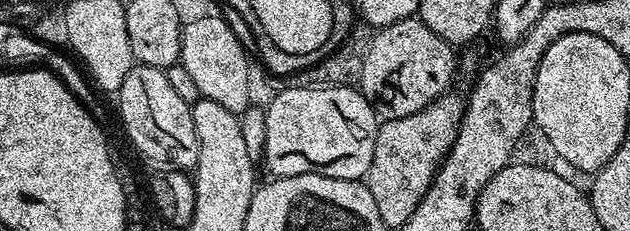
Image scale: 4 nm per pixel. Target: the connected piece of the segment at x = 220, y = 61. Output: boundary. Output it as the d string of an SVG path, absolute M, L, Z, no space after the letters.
M208 16L182 26L182 48L179 65L190 72L200 97L218 100L222 108L241 114L246 107L253 105L252 74L248 71L248 54L240 43L240 38L228 27L224 16Z

